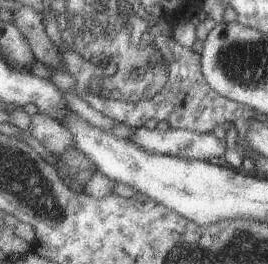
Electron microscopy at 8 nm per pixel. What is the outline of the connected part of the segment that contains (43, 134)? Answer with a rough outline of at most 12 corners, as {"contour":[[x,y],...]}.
{"contour":[[30,116],[26,134],[54,156],[74,148],[58,120]]}

